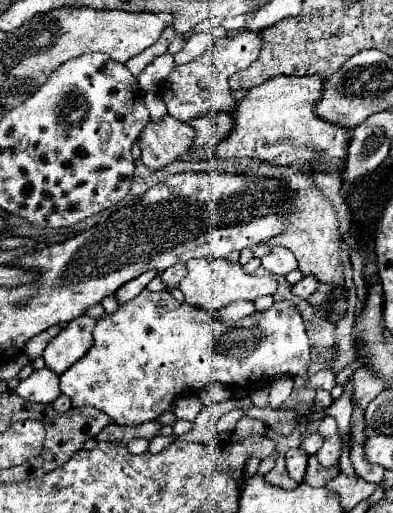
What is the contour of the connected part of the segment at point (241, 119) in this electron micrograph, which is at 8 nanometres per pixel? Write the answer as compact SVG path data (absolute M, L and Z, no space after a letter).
M278 75L272 77L256 87L252 87L242 101L236 103L232 119L234 121L233 130L228 136L218 144L216 151L212 153L209 148L191 148L187 153L181 156L182 161L193 160L211 160L216 159L217 164L221 160L239 157L256 157L260 161L270 161L278 165L310 165L310 169L320 169L320 167L342 167L346 159L346 147L350 141L348 129L342 129L338 125L326 123L316 117L314 113L314 103L322 95L324 81L320 77L288 77L288 75Z

